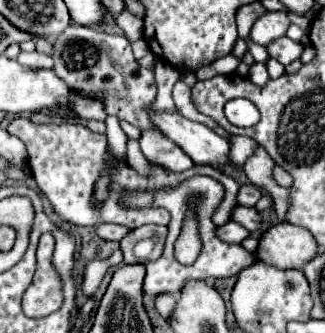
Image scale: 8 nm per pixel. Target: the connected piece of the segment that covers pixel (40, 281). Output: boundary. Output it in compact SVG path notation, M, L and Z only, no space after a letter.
M43 233L37 246L37 271L33 283L23 295L23 313L27 317L47 317L63 305L61 275L53 267L54 249L54 236Z

